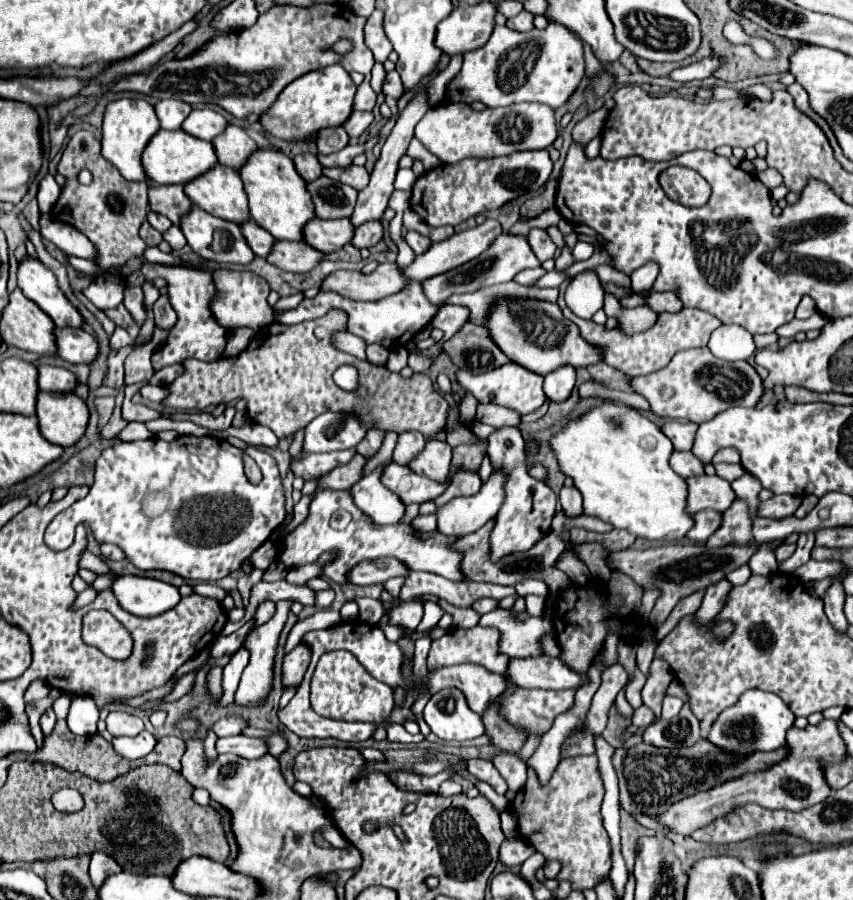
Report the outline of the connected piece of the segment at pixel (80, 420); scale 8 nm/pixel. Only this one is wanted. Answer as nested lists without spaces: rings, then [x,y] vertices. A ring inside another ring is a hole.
[[[38,392],[36,416],[40,434],[64,448],[76,444],[88,424],[86,402],[74,394]]]

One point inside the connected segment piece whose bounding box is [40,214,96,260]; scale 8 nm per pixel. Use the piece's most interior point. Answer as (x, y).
(69, 240)

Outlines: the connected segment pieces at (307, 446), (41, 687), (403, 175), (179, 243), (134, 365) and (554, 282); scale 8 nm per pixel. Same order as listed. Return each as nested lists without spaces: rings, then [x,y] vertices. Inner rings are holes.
[[[324,412],[322,416],[314,418],[306,426],[306,438],[304,438],[304,450],[306,452],[334,452],[334,450],[346,450],[356,448],[360,440],[364,440],[368,428],[362,424],[358,416],[350,416],[348,412]]]
[[[32,682],[32,686],[26,690],[26,702],[30,700],[40,700],[50,694],[50,686],[44,682]]]
[[[398,170],[398,176],[396,176],[396,188],[398,190],[410,190],[414,186],[414,172],[412,170]]]
[[[170,226],[166,232],[164,232],[164,240],[170,244],[170,248],[174,252],[180,252],[184,246],[186,246],[186,238],[182,234],[182,230],[178,226]]]
[[[154,328],[152,342],[148,342],[144,346],[138,346],[130,352],[130,356],[124,362],[124,368],[126,368],[126,378],[124,380],[126,380],[126,384],[136,384],[136,382],[144,382],[144,380],[152,378],[154,370],[152,370],[152,364],[150,364],[150,356],[164,344],[162,342],[164,338],[166,338],[166,332]]]
[[[552,270],[552,272],[546,272],[540,280],[538,280],[538,288],[546,288],[546,286],[560,286],[562,282],[570,280],[570,276],[566,272],[560,272],[560,270]]]

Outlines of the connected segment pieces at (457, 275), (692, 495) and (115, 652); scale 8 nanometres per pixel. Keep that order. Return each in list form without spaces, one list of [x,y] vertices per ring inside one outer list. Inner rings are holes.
[[[502,232],[498,236],[498,240],[494,240],[494,244],[490,244],[490,248],[486,248],[486,252],[482,252],[478,258],[462,264],[460,268],[454,268],[442,276],[434,276],[430,280],[422,282],[424,294],[432,304],[444,304],[444,300],[452,294],[464,294],[464,292],[476,292],[484,286],[490,284],[502,284],[502,282],[510,282],[518,272],[526,270],[526,268],[538,268],[541,266],[540,260],[534,256],[526,236],[516,236],[516,234],[508,234]]]
[[[692,476],[686,480],[688,484],[688,498],[686,498],[686,512],[698,512],[704,508],[724,512],[734,500],[736,494],[730,488],[730,482],[718,476]]]
[[[94,610],[88,612],[83,618],[82,623],[82,639],[86,644],[96,646],[98,650],[114,660],[126,660],[132,654],[132,636],[128,634],[128,630],[116,619],[110,612],[104,610]]]

